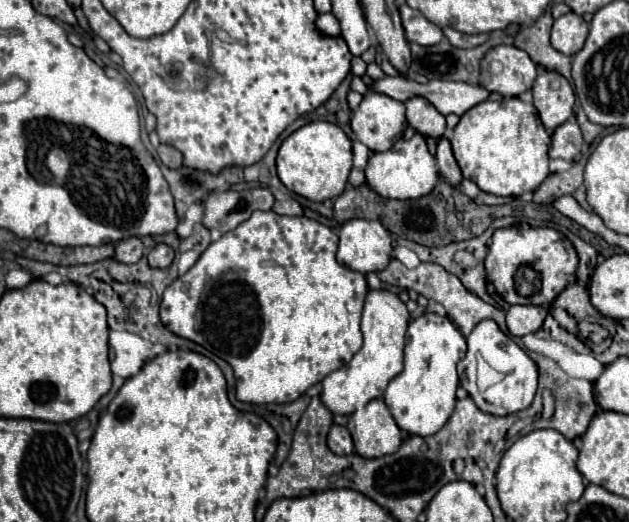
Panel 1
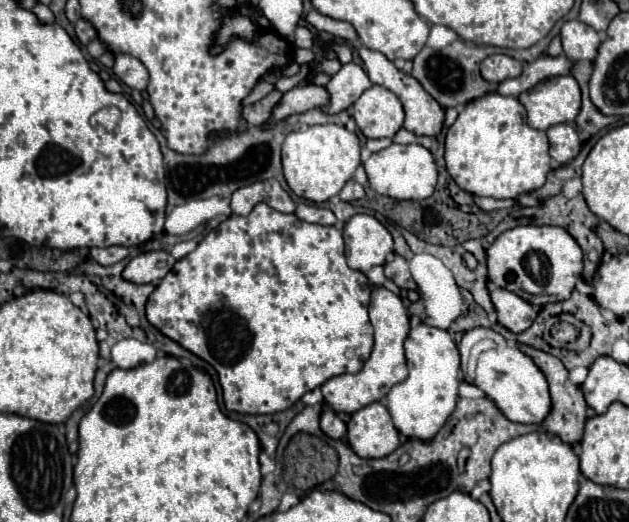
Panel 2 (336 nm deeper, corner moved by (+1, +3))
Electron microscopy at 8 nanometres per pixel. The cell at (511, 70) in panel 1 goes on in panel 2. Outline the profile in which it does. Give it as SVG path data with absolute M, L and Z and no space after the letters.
M494 54L494 56L488 56L480 64L480 72L482 72L482 78L486 82L500 84L506 78L520 76L522 74L522 62L518 62L510 56L504 56L504 54Z

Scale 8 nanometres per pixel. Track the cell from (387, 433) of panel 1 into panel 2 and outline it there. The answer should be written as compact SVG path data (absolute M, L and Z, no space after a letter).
M382 402L368 404L348 422L348 444L360 458L384 458L400 444L400 434Z

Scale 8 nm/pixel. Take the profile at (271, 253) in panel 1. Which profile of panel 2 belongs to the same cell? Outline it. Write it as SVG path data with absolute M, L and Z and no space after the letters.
M260 202L254 210L244 218L232 214L228 220L220 222L198 246L194 252L184 256L174 264L174 268L162 278L162 282L154 288L146 302L146 318L152 326L156 326L164 336L178 342L182 348L190 350L198 358L206 360L218 372L218 380L224 392L224 406L232 412L242 414L274 414L290 408L298 402L306 392L322 386L326 380L340 374L356 374L374 346L374 332L368 320L368 304L370 304L370 288L368 280L362 272L348 268L344 258L344 240L342 232L336 226L318 226L298 220L294 214L282 214L268 204Z

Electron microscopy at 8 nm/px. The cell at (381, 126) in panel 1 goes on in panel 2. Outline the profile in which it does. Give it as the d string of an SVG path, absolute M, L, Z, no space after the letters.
M370 86L352 106L352 118L366 138L392 138L404 122L404 110L396 94L382 86Z

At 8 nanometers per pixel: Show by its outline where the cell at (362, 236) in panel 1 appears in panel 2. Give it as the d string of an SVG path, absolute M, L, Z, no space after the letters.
M356 214L344 226L344 242L346 242L346 260L348 266L360 272L368 272L376 264L384 264L386 256L394 252L390 232L370 214Z

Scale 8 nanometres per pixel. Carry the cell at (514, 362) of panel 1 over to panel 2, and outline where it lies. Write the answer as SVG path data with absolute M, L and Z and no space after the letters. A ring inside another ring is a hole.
M472 328L464 334L464 338L460 342L462 360L468 360L472 346L482 338L496 340L496 348L486 350L478 356L474 384L480 386L482 390L486 390L488 398L492 398L496 402L496 406L504 412L504 416L508 420L520 422L520 424L542 424L552 408L544 374L534 366L534 362L530 362L530 358L526 358L518 348L512 348L500 334L496 334L490 328ZM534 392L546 392L546 394L534 394Z

